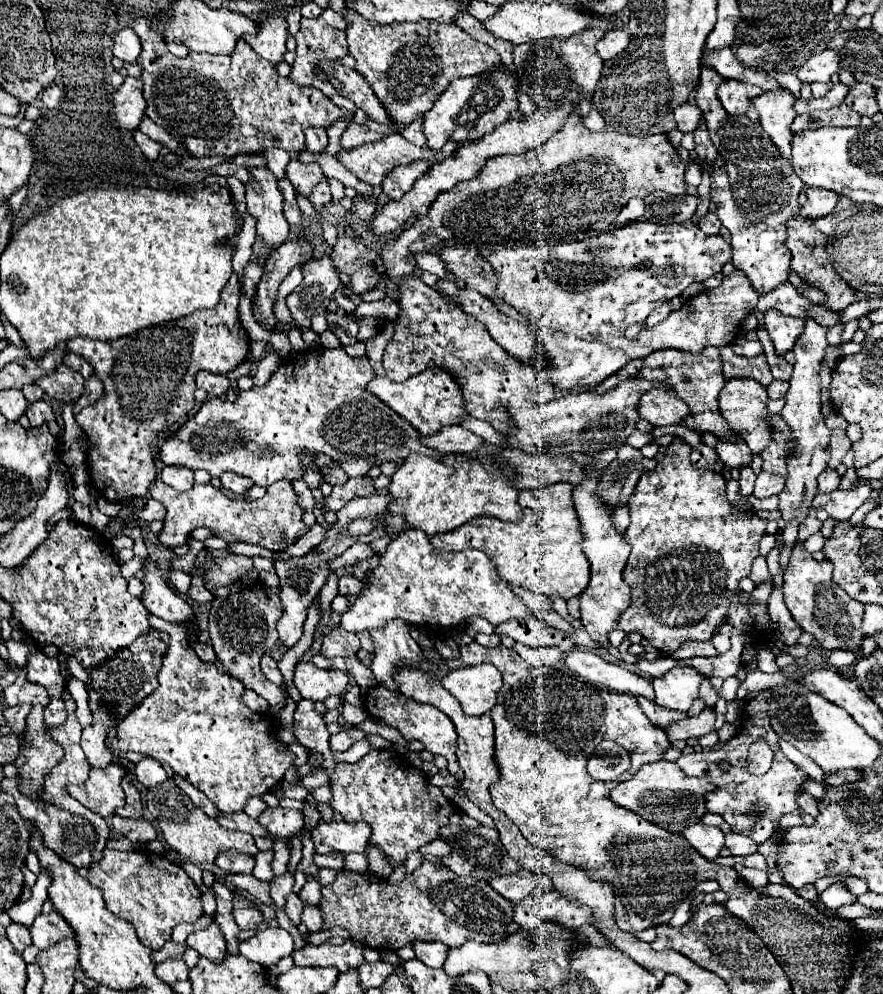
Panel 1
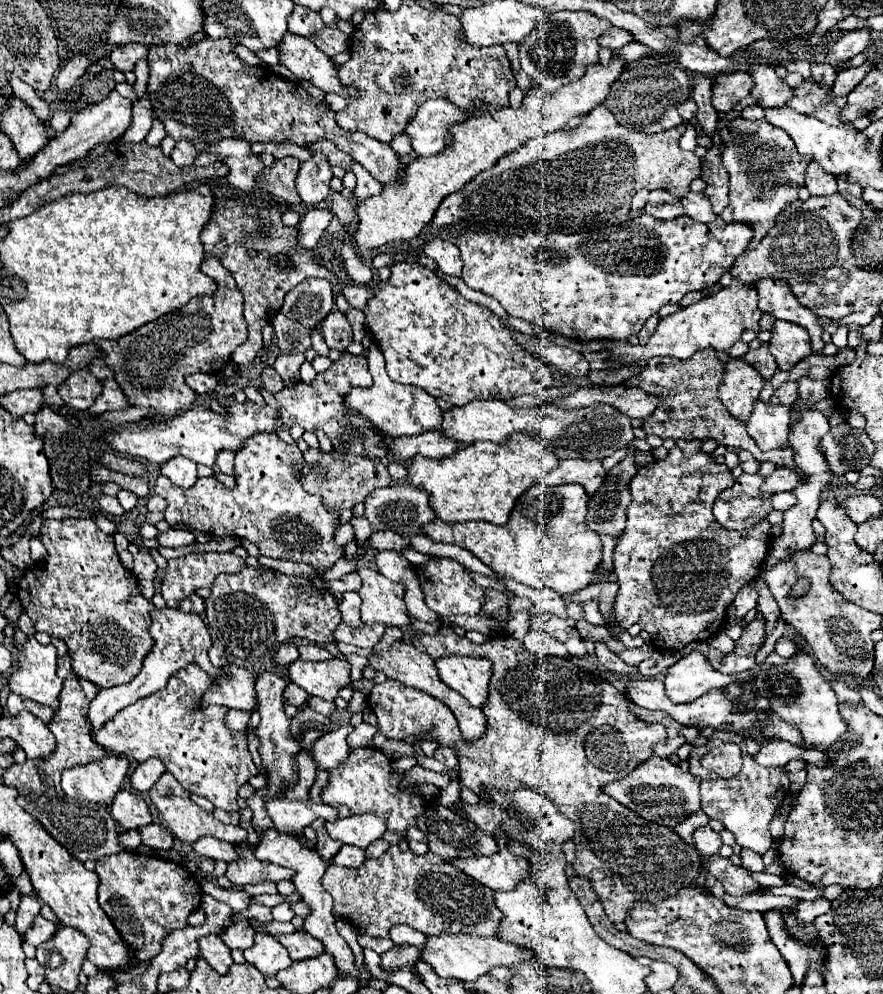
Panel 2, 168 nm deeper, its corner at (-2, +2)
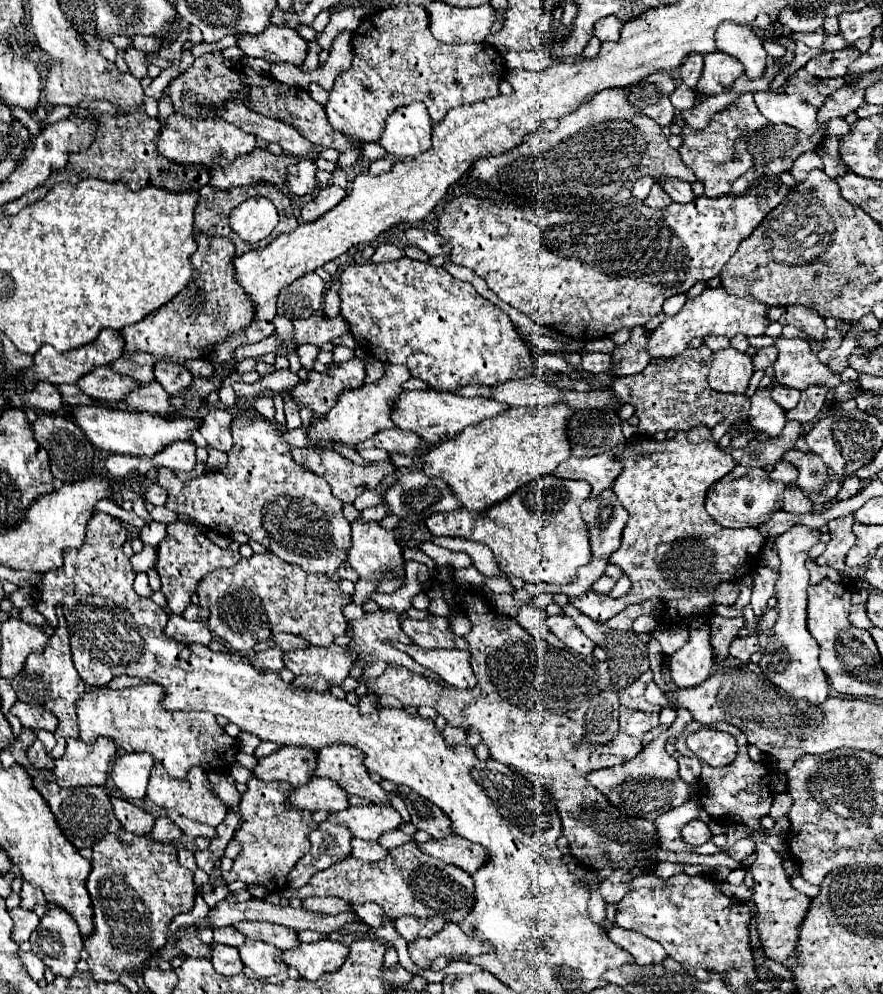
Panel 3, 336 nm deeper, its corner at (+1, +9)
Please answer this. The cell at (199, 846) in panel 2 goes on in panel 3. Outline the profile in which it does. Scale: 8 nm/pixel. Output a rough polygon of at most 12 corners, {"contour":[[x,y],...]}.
{"contour":[[172,809],[168,815],[188,837],[214,839],[216,829],[182,817]]}

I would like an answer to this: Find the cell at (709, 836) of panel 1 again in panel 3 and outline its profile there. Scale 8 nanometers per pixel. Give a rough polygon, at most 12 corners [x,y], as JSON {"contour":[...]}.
{"contour":[[692,819],[680,835],[694,847],[710,841],[706,823]]}

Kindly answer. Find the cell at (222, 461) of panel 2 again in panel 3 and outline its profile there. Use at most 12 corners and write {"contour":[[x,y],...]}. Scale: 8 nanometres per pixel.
{"contour":[[210,409],[200,421],[200,433],[210,447],[232,449],[226,409]]}

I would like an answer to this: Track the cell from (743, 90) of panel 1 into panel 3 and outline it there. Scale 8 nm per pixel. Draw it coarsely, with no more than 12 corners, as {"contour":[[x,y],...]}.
{"contour":[[722,51],[704,55],[698,91],[724,93],[742,63]]}

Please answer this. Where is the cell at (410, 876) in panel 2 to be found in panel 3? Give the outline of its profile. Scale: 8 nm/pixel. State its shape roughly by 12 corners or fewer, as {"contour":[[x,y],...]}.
{"contour":[[414,841],[378,863],[348,857],[292,897],[372,901],[392,919],[460,923],[466,871]]}

